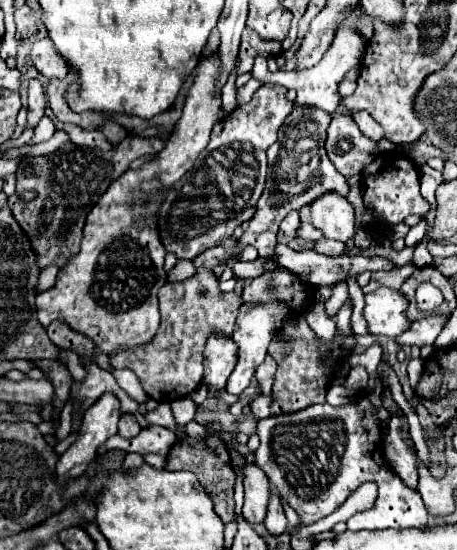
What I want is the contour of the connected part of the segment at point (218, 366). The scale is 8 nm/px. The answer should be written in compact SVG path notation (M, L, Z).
M212 336L212 342L208 340L208 348L204 350L206 370L202 384L222 390L232 374L232 364L236 364L236 344L232 344L232 338Z

